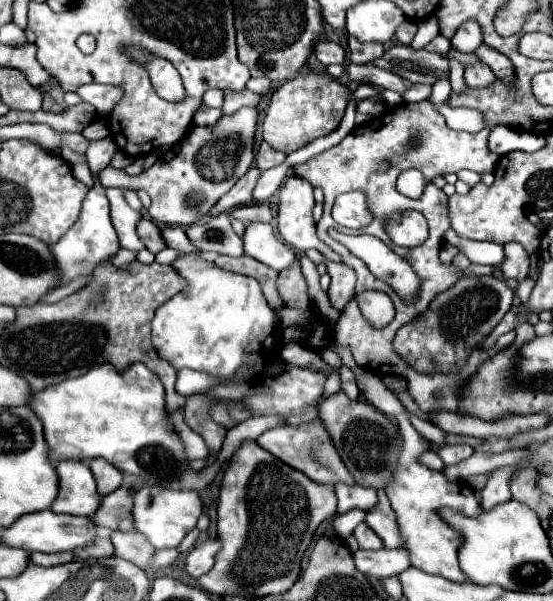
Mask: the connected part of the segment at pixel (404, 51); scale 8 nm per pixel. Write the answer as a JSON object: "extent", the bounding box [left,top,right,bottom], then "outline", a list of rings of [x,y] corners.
{"extent":[372,44,450,84],"outline":[[[402,44],[388,48],[372,64],[382,70],[396,72],[400,78],[408,82],[434,84],[438,78],[450,74],[450,66],[444,56],[432,54],[428,50],[414,50],[412,46]]]}

